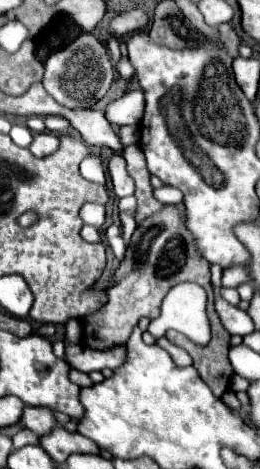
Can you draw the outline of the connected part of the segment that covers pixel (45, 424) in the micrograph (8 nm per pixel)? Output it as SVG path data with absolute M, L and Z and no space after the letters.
M25 407L19 423L21 423L21 427L37 433L39 437L51 433L51 429L55 427L53 411L47 407Z

